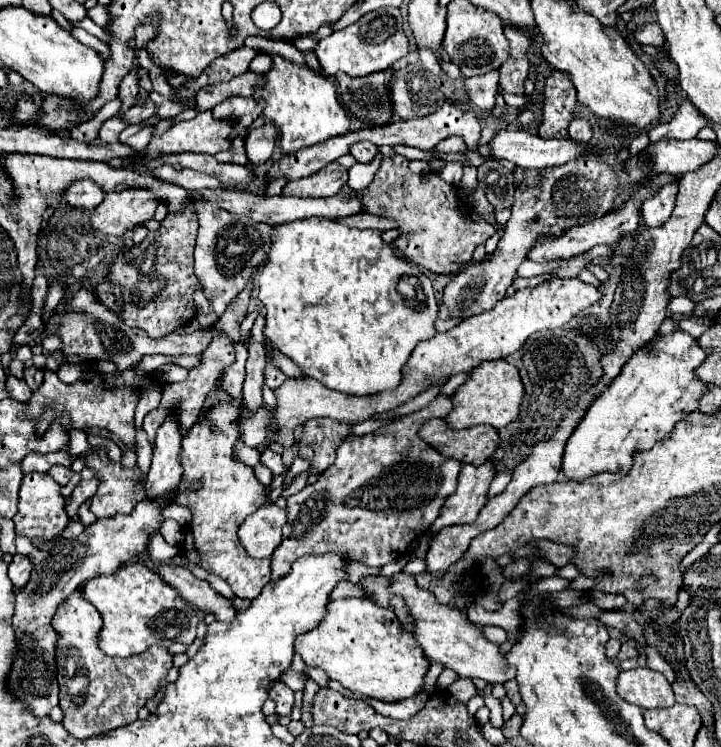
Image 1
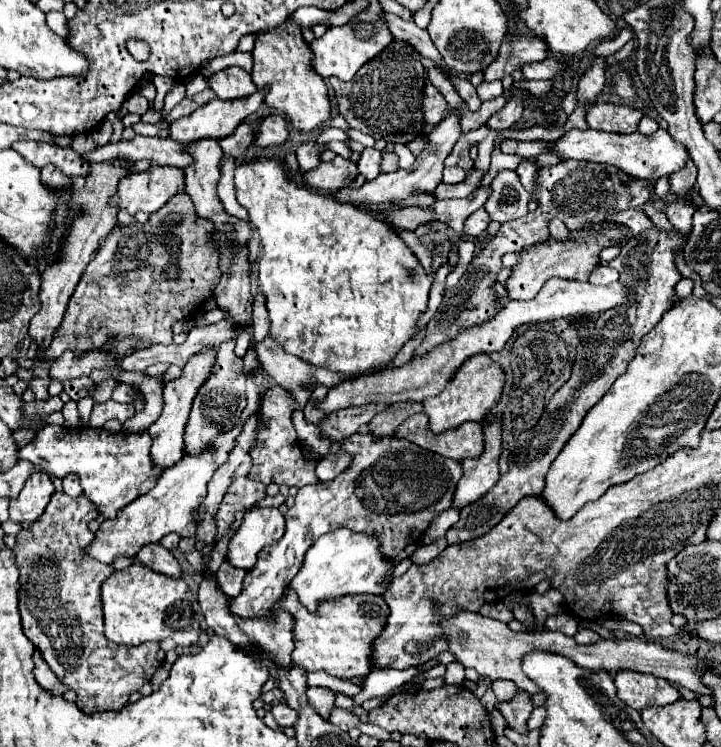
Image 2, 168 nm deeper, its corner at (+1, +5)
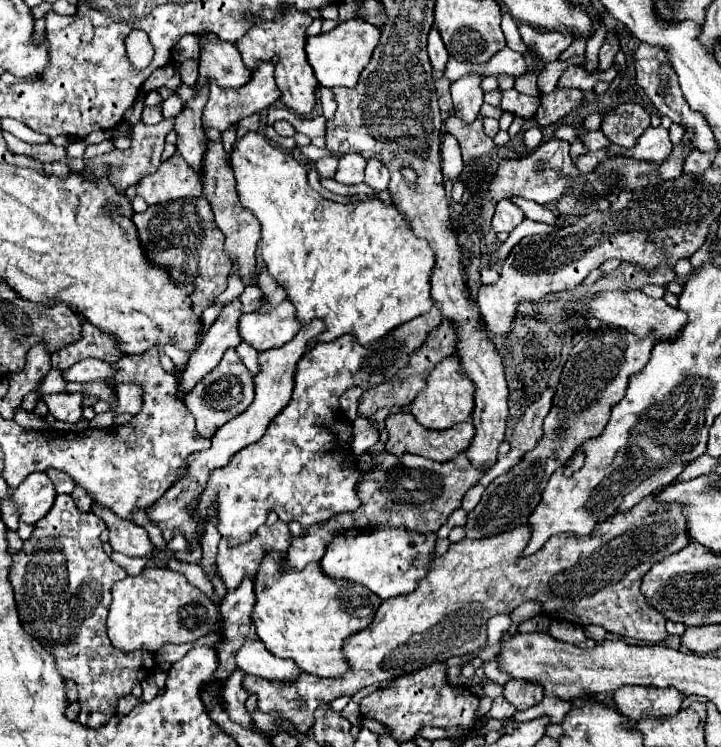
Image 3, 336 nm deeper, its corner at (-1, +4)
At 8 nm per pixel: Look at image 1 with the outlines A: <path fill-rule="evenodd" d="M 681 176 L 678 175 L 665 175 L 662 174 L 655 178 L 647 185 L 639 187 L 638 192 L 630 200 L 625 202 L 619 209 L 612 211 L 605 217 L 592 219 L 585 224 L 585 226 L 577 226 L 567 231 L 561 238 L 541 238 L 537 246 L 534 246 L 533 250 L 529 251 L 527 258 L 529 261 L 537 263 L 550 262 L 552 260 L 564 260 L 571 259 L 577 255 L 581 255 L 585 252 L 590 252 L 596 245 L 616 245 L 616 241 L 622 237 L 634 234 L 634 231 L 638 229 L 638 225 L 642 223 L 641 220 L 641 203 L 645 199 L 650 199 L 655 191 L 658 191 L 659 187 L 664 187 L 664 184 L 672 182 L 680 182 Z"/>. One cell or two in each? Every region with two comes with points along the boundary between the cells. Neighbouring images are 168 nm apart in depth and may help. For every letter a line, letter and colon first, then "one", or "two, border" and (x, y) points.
A: one

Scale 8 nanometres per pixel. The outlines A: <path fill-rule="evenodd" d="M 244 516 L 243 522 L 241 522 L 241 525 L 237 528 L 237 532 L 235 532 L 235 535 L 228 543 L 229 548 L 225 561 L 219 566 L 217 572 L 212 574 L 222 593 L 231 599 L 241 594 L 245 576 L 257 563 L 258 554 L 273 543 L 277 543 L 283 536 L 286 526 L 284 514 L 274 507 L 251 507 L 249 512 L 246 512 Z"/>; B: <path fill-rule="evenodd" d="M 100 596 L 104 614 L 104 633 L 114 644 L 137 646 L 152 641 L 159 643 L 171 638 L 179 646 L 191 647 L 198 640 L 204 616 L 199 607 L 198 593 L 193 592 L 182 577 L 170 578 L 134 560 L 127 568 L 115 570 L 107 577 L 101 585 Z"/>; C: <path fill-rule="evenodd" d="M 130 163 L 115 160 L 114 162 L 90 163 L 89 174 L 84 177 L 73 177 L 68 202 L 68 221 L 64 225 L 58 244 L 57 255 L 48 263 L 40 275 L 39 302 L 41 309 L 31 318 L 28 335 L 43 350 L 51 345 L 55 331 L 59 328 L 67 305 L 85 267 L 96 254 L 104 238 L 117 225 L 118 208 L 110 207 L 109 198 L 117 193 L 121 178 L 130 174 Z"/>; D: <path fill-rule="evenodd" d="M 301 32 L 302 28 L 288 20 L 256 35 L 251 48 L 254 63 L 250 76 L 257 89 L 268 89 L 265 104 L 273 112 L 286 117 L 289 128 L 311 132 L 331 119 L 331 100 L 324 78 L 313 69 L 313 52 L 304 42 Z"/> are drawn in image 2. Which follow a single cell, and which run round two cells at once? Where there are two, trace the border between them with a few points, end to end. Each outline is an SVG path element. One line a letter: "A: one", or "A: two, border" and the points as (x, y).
A: two, border (227, 558), (232, 565), (249, 571)
B: one
C: one
D: one

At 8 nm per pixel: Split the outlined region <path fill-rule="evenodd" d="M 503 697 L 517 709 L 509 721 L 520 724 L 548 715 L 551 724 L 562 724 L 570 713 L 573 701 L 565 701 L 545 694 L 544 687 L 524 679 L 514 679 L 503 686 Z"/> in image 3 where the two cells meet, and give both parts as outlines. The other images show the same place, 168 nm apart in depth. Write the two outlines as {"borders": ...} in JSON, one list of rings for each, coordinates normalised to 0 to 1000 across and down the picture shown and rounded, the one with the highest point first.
{"borders":[[[[713,909],[698,918],[698,933],[717,950],[735,949],[755,936],[755,920],[727,909]]],[[[756,929],[755,936],[745,941],[745,944],[735,949],[717,950],[714,957],[707,960],[706,965],[721,969],[749,957],[760,957],[764,969],[779,969],[784,959],[791,954],[795,942],[795,938],[784,938]]]]}

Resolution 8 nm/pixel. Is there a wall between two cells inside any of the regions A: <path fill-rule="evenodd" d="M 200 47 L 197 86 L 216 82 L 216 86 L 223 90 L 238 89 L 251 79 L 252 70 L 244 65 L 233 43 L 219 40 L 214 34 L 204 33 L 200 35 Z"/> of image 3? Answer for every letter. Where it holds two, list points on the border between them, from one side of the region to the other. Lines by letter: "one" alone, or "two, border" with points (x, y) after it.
A: one

